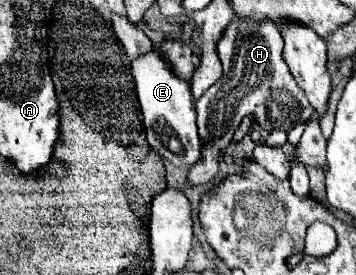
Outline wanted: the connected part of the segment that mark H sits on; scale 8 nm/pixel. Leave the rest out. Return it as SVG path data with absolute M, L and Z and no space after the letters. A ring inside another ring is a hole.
M234 16L228 24L218 42L218 56L224 66L224 74L200 100L196 100L198 130L204 140L204 160L190 168L190 184L206 184L218 174L218 152L230 144L240 120L246 114L254 114L256 124L268 132L288 132L298 122L310 120L314 108L284 64L282 48L284 42L274 24L252 24L252 20L240 20L240 16Z

